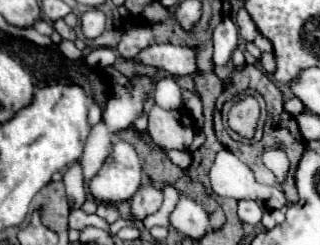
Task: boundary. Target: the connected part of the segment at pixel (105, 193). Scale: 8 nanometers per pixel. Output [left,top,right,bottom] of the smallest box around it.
[87,140,141,204]

